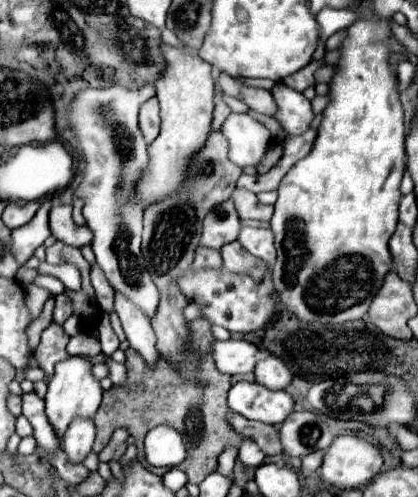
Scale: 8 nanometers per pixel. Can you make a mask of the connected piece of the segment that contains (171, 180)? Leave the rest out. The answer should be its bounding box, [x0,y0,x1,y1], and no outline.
[143,45,215,203]

